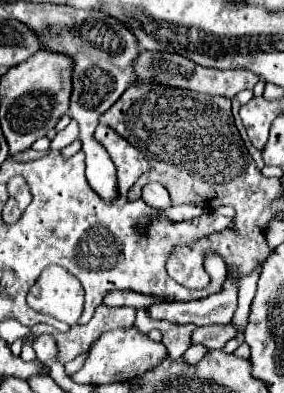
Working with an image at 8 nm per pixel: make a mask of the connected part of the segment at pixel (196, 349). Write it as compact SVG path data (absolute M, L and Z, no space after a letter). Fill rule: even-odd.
M191 345L187 351L185 351L185 361L187 363L191 363L191 365L195 365L197 361L201 361L203 357L205 357L205 353L207 353L207 347L205 345Z

